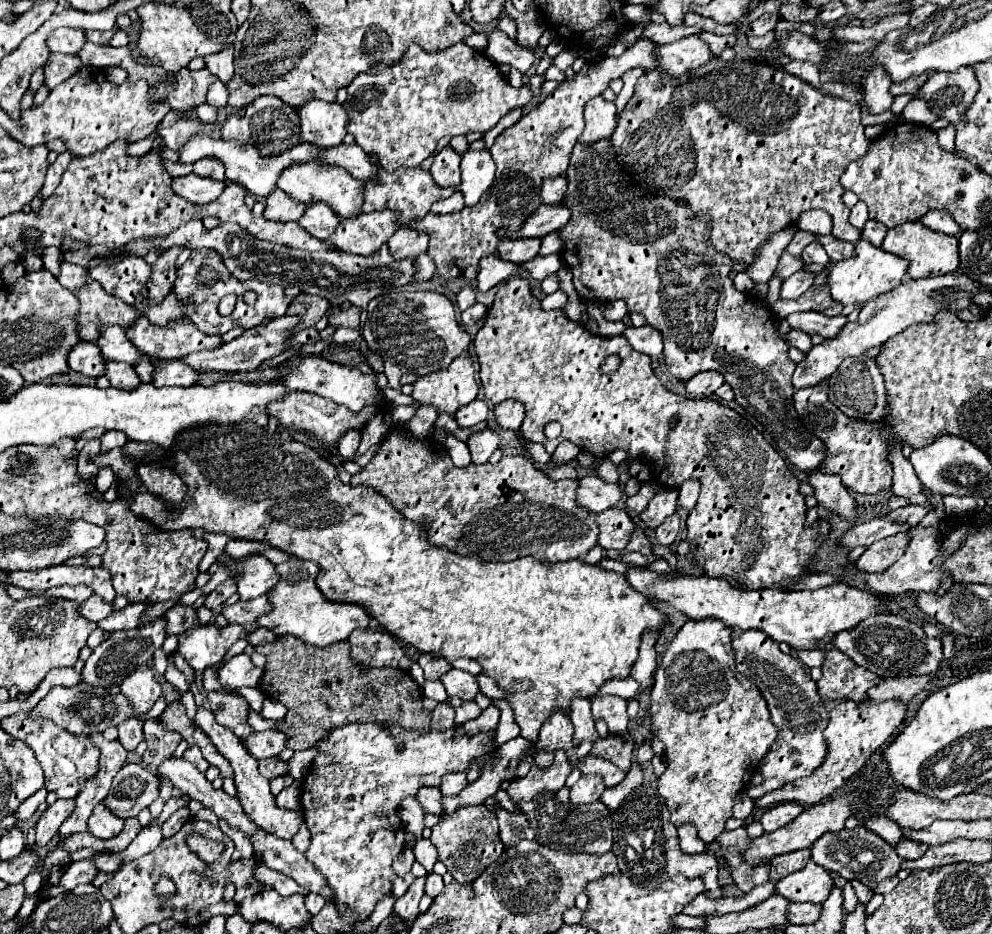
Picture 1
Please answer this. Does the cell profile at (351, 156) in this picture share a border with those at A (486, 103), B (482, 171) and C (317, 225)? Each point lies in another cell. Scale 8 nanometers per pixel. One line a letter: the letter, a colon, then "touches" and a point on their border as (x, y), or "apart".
A: touches (363, 149)
B: apart
C: apart

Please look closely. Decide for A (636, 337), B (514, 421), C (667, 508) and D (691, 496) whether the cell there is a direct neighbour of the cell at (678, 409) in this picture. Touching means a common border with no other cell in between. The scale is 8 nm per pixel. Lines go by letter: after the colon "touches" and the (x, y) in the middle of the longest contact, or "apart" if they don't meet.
A: touches (634, 348)
B: touches (517, 400)
C: touches (669, 487)
D: touches (699, 490)

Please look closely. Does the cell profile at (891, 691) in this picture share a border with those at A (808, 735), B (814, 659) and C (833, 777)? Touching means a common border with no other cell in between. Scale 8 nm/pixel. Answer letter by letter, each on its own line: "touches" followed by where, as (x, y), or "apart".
A: apart
B: apart
C: touches (889, 700)

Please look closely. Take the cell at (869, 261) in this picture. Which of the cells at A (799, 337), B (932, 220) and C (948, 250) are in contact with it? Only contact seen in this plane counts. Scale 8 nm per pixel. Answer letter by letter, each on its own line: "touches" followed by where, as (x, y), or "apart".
A: apart
B: apart
C: touches (897, 256)

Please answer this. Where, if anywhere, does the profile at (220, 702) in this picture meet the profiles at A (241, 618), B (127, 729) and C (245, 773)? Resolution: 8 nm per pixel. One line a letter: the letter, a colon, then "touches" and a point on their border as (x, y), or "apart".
A: apart
B: apart
C: touches (225, 725)

